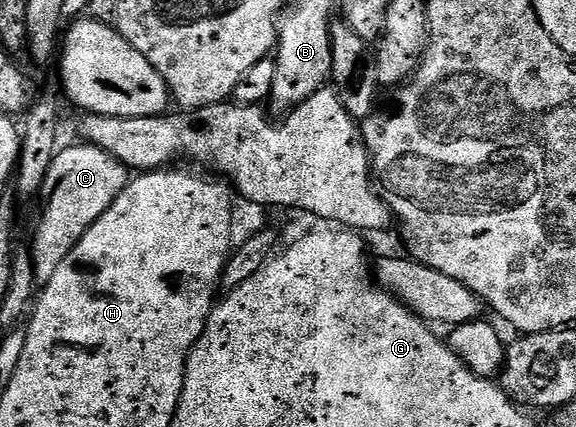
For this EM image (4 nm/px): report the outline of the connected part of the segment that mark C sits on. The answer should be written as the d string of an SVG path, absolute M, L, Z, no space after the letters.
M81 145L82 147L64 146L57 152L51 162L49 178L58 179L50 191L50 200L46 203L46 212L38 223L38 232L34 235L34 273L39 284L45 285L60 269L60 265L74 246L82 240L84 233L120 197L124 188L132 182L131 172L116 157L104 153L99 147Z

